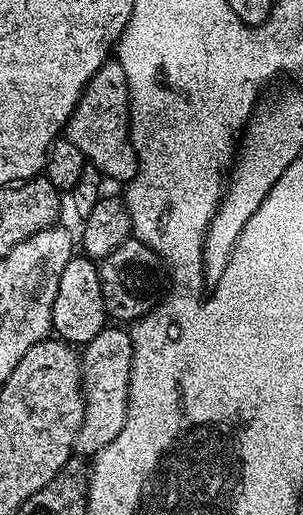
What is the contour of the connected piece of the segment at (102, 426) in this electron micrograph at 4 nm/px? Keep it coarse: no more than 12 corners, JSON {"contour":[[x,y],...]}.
{"contour":[[106,328],[82,350],[75,449],[95,456],[128,411],[132,336]]}

